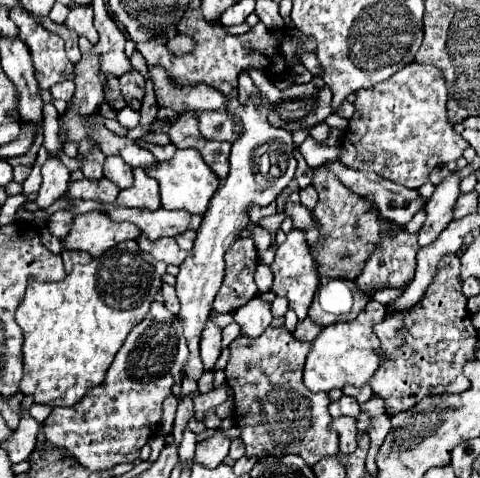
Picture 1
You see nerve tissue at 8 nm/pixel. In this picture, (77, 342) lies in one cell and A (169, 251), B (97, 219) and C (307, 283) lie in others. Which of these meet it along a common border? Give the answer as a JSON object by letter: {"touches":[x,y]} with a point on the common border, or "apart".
{"A":{"touches":[161,260]},"B":{"touches":[120,242]},"C":"apart"}

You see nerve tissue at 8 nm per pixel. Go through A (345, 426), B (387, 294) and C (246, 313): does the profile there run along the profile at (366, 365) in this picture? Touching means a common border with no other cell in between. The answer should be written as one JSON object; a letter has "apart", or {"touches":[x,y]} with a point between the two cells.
{"A":"apart","B":{"touches":[379,302]},"C":"apart"}

